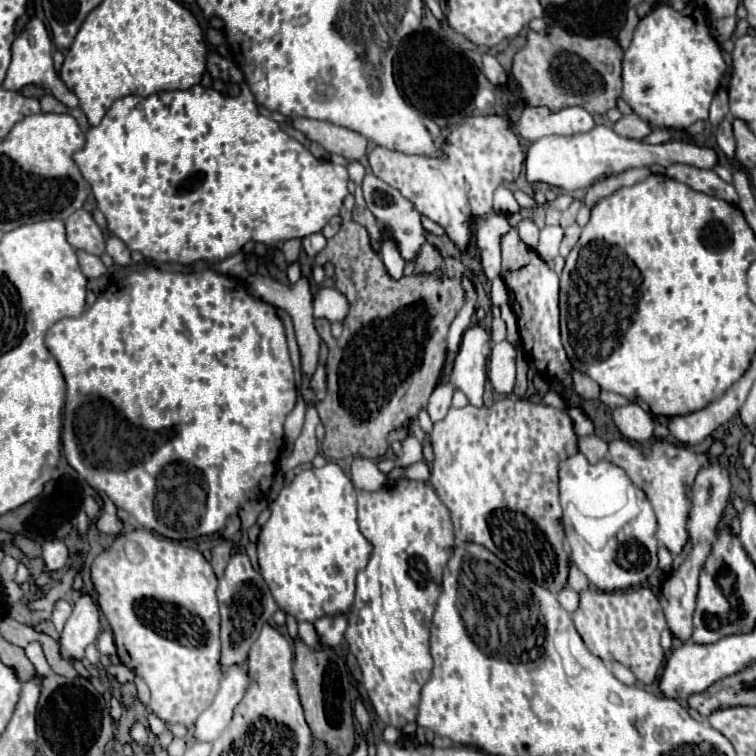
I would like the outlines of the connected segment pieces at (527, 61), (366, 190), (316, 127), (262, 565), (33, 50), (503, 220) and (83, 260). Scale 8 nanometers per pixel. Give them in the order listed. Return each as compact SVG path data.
M551 27L545 31L529 31L527 45L517 51L513 61L513 75L519 81L521 93L527 105L547 105L549 109L561 109L571 105L581 105L589 113L605 115L609 109L617 107L617 99L621 97L621 59L623 49L611 37L583 37L583 35L569 35L561 27Z
M367 173L363 183L363 197L367 201L367 207L371 209L371 213L377 217L377 223L381 227L387 227L387 233L397 239L399 243L399 251L403 255L405 261L411 261L411 259L417 259L419 255L419 247L425 243L425 237L423 237L423 225L419 221L419 213L417 209L413 207L411 201L407 201L397 189L389 187L385 181L377 179L373 173Z
M305 117L293 119L293 127L303 131L309 141L319 143L329 153L343 155L347 161L359 161L367 153L367 139L351 129L333 125L329 121L313 121Z
M327 463L321 469L301 471L289 485L285 485L279 497L271 505L271 517L261 527L259 541L259 569L265 577L275 601L285 613L297 617L297 621L317 621L323 615L347 613L353 605L355 577L369 561L369 541L357 527L357 493L351 479L337 463Z
M31 19L29 25L25 27L25 31L21 35L17 35L17 39L13 41L13 59L11 59L7 77L5 77L5 81L3 81L1 87L9 89L9 91L21 91L25 85L43 85L43 87L53 89L53 95L63 105L67 105L69 109L73 109L73 107L79 105L79 99L63 85L63 81L59 79L57 71L53 69L51 51L53 51L53 45L51 45L51 39L49 39L49 33L47 33L45 25L39 19Z
M493 213L475 231L475 245L481 253L483 273L493 281L501 273L501 239L511 231L507 217Z
M77 251L77 257L79 257L79 265L81 265L81 271L85 273L85 277L93 279L93 277L101 277L107 267L103 265L103 261L97 257L97 255L91 255L91 253L85 253L85 251Z

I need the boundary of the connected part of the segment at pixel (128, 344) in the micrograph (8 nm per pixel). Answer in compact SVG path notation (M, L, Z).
M209 261L193 263L191 273L161 271L151 265L111 283L79 317L61 319L55 323L47 331L45 343L51 355L57 359L67 383L67 403L63 413L63 451L67 463L93 489L103 491L117 505L117 509L131 513L139 525L169 539L195 539L217 533L225 527L227 519L241 509L243 503L261 493L269 493L277 459L283 449L283 421L297 403L297 387L287 349L285 323L277 315L277 307L247 293L243 283L213 271Z

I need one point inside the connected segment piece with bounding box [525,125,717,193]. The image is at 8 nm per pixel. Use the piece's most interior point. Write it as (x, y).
(572, 163)

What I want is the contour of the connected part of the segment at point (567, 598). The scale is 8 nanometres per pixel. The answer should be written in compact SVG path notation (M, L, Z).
M563 587L563 589L557 593L557 599L559 599L559 603L561 603L569 613L573 613L573 611L577 609L577 605L579 605L577 591L573 591L573 589L569 589L569 587Z

